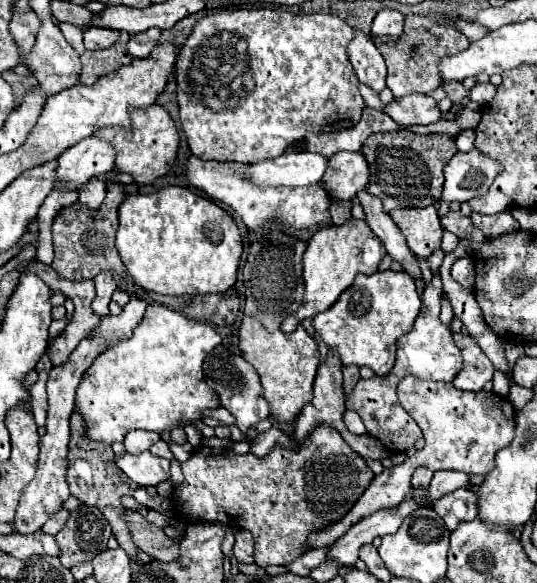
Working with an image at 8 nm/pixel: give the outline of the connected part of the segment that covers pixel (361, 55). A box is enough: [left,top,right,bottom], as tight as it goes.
[348,31,386,91]

